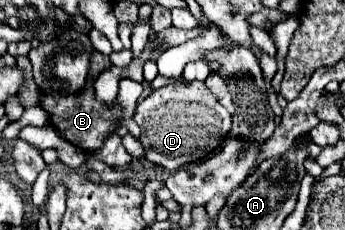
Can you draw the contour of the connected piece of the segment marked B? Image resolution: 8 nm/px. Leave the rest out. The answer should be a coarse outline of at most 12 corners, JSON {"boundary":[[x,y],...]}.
{"boundary":[[91,57],[87,87],[39,105],[59,137],[85,153],[101,149],[119,127],[117,99],[101,103],[95,79],[109,67]]}

